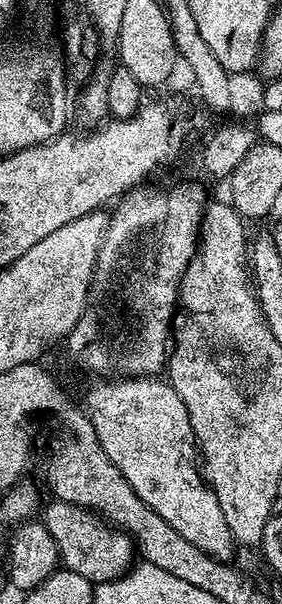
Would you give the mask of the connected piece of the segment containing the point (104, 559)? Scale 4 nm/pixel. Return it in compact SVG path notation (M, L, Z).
M59 500L49 503L41 511L40 521L50 536L54 536L63 569L78 572L78 576L86 576L86 580L93 584L109 582L128 573L134 562L134 543L129 535L108 525L91 510Z

